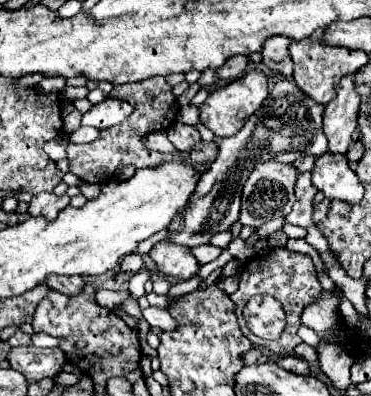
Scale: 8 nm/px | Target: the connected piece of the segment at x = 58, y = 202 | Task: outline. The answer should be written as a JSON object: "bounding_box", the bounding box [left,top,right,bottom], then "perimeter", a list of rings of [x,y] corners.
{"bounding_box":[29,192,69,220],"perimeter":[[[41,192],[33,196],[29,204],[29,216],[43,216],[47,220],[55,220],[57,214],[69,206],[69,196],[55,196],[53,192]]]}

